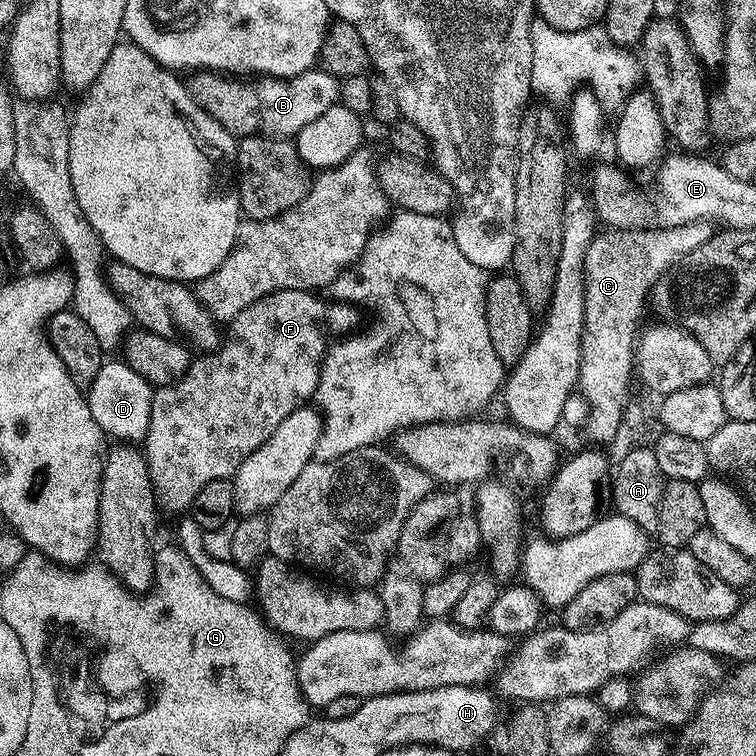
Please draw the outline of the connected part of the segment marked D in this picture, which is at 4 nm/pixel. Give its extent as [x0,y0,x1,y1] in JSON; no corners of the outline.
[87,359,154,442]

